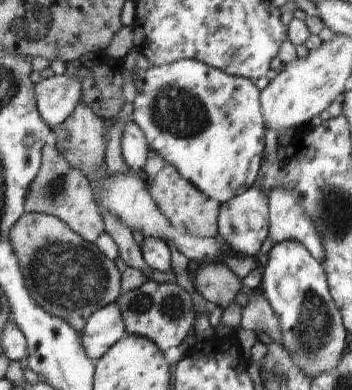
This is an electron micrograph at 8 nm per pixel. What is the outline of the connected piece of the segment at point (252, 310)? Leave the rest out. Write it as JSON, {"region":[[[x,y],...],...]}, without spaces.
{"region":[[[261,291],[254,292],[254,296],[250,296],[248,305],[243,308],[240,328],[252,331],[261,330],[264,334],[268,334],[274,343],[282,345],[280,320],[274,314],[268,300],[264,299]]]}

